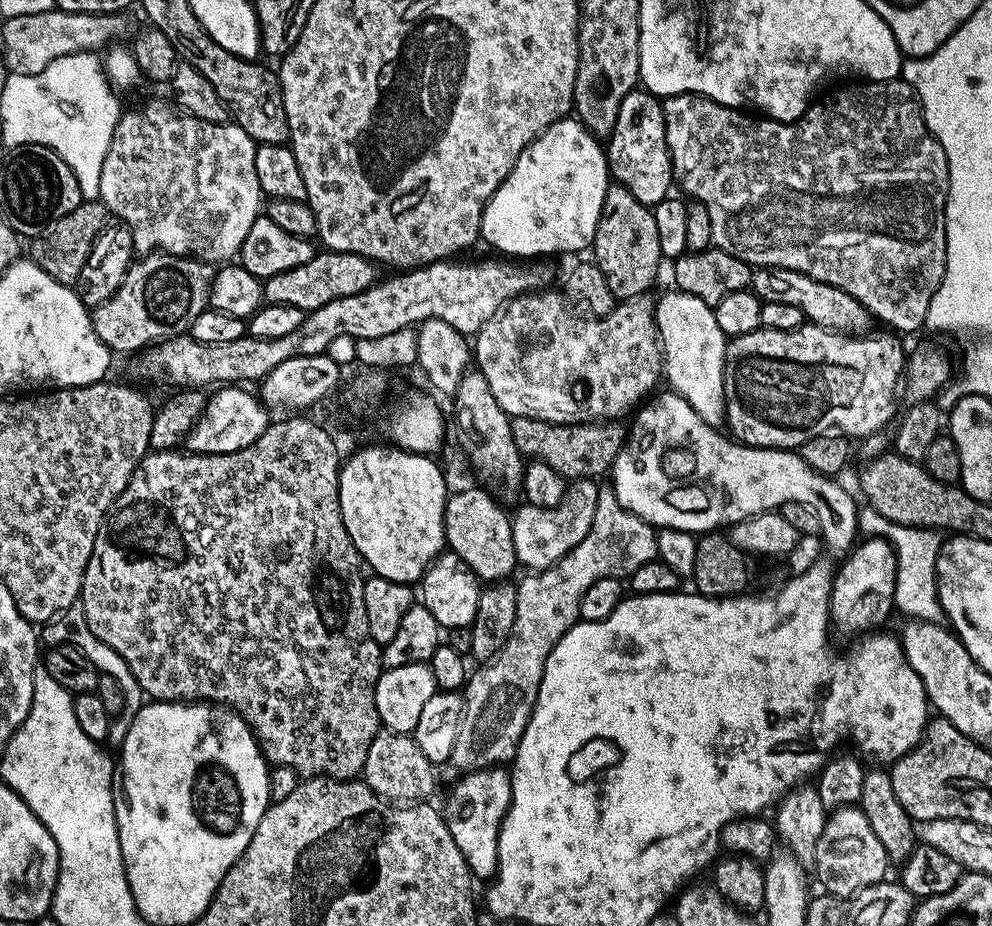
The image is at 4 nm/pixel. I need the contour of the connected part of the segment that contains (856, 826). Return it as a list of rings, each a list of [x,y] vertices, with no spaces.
[[[858,806],[838,808],[827,813],[816,847],[814,871],[825,893],[830,896],[853,896],[859,888],[878,884],[889,875],[888,852],[878,842],[870,818]]]

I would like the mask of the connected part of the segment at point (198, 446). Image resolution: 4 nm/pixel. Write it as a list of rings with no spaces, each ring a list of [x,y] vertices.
[[[220,386],[209,395],[202,418],[198,418],[198,422],[188,435],[187,451],[197,452],[203,456],[234,454],[234,450],[246,450],[246,446],[258,442],[258,438],[266,434],[270,423],[269,409],[257,395],[252,393],[251,396],[244,388],[247,387]]]

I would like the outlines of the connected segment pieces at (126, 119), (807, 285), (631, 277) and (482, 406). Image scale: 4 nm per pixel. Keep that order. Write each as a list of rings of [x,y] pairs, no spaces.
[[[167,99],[164,100],[152,100],[149,104],[144,104],[141,108],[132,108],[129,110],[121,111],[120,113],[120,121],[118,122],[118,126],[114,130],[114,138],[112,139],[112,145],[110,146],[110,150],[106,150],[106,162],[102,162],[102,186],[100,187],[100,198],[99,201],[102,204],[105,204],[108,207],[109,213],[119,223],[123,224],[125,228],[130,230],[130,234],[132,235],[132,246],[133,249],[137,253],[147,254],[150,252],[169,252],[170,254],[174,254],[175,256],[193,256],[196,258],[207,258],[212,262],[228,262],[233,259],[239,253],[240,247],[242,246],[242,242],[246,238],[246,234],[250,234],[250,226],[254,226],[254,222],[256,221],[256,217],[261,215],[262,212],[262,193],[260,187],[258,186],[258,174],[254,174],[254,154],[256,153],[256,149],[258,147],[255,140],[250,138],[250,134],[246,134],[246,130],[242,130],[236,123],[229,122],[226,124],[215,124],[214,122],[202,122],[202,118],[194,118],[190,114],[186,114],[185,112],[181,112],[179,108],[176,107],[175,103],[169,102]]]
[[[757,267],[752,273],[750,288],[761,302],[787,302],[790,306],[798,306],[805,321],[817,324],[819,328],[842,332],[845,336],[863,336],[871,329],[868,327],[874,324],[872,313],[866,310],[866,306],[862,306],[862,302],[846,294],[846,290],[838,290],[838,286],[818,282],[798,270]]]
[[[609,183],[590,252],[591,255],[596,255],[593,256],[594,263],[600,267],[602,274],[606,274],[610,294],[614,294],[617,301],[623,302],[645,295],[652,279],[660,272],[660,264],[662,265],[658,229],[652,208],[638,202],[638,198],[634,198],[634,194],[630,194],[630,190],[626,190],[621,184]]]
[[[469,370],[458,382],[454,393],[456,399],[456,428],[460,431],[460,440],[464,443],[464,448],[472,452],[472,464],[489,480],[492,484],[501,484],[504,488],[519,489],[524,483],[525,457],[521,456],[518,446],[514,446],[514,436],[510,434],[511,419],[498,406],[498,398],[494,398],[490,391],[490,382],[478,370]]]

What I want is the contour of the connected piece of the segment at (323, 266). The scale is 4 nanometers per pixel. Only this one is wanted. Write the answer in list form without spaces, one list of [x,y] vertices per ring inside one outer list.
[[[317,251],[310,262],[302,266],[294,266],[294,270],[286,270],[282,274],[274,274],[263,281],[264,298],[269,304],[282,306],[298,306],[305,312],[318,310],[318,306],[326,306],[326,302],[334,302],[334,298],[350,298],[350,294],[362,294],[378,279],[377,265],[365,256],[349,252]]]

